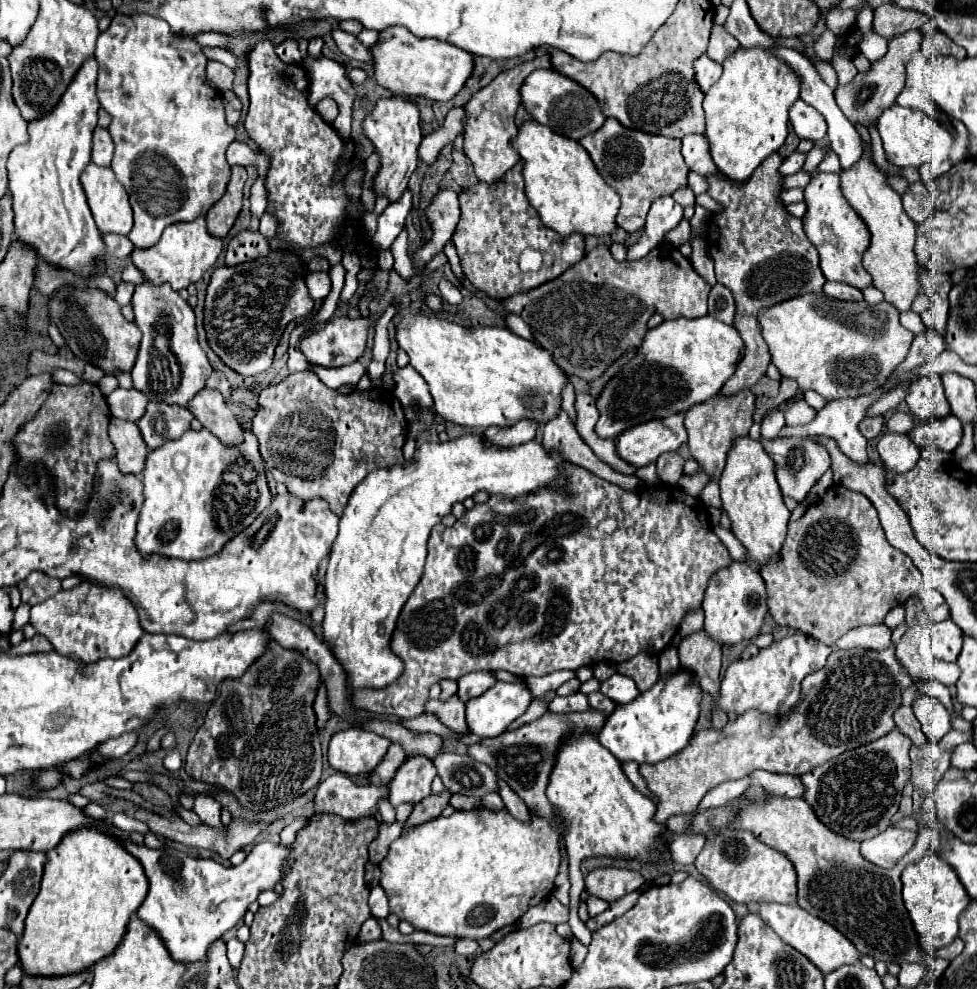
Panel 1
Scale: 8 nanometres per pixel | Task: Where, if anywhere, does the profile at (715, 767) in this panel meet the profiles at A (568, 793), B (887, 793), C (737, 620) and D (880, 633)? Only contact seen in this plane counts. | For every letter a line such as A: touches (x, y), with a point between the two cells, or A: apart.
A: touches (654, 816)
B: touches (846, 750)
C: apart
D: touches (863, 648)

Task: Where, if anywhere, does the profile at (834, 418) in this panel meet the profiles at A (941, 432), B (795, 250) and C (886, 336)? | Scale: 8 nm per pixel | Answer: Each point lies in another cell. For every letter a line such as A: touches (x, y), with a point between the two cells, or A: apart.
A: apart
B: apart
C: touches (853, 397)

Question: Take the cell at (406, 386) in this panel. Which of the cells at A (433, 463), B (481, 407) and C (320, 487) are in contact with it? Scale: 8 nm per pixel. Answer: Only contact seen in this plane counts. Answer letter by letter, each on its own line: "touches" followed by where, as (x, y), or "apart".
A: apart
B: touches (427, 385)
C: touches (397, 398)

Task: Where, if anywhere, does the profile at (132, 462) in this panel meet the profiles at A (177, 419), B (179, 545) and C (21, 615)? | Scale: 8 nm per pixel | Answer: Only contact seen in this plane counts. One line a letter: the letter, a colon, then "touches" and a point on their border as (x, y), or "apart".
A: touches (142, 436)
B: touches (144, 462)
C: apart

